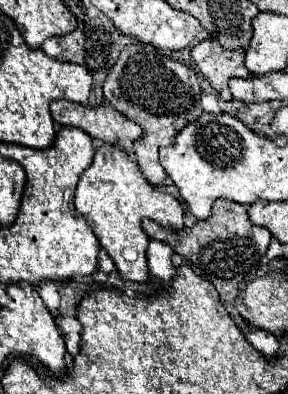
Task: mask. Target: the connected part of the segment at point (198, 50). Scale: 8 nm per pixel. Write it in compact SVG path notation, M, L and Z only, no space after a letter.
M215 38L197 42L191 48L191 60L223 100L233 98L227 84L231 78L251 76L245 68L245 50L227 50Z

